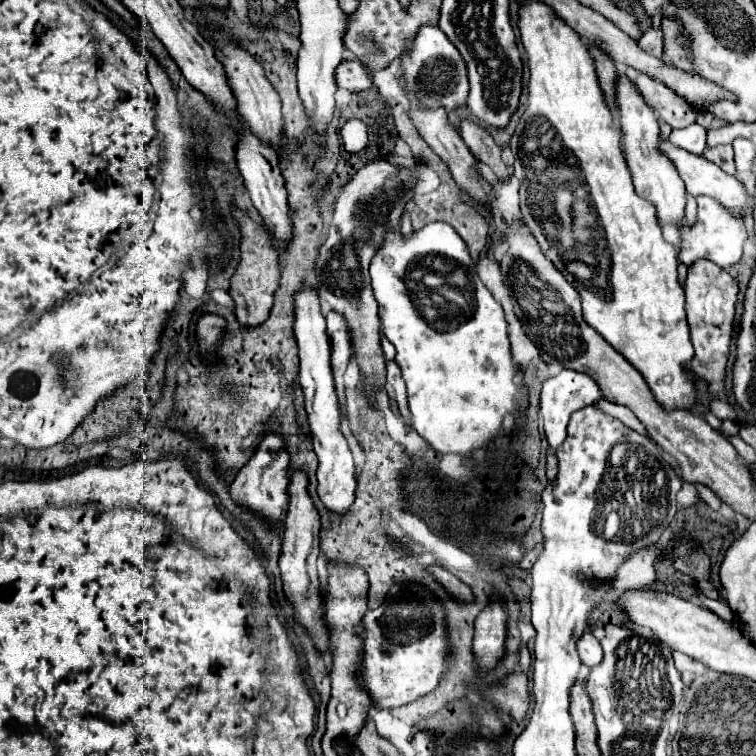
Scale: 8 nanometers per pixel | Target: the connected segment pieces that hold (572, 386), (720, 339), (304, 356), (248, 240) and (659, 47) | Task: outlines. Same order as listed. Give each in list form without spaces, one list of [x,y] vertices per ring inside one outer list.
[[[562,370],[558,376],[548,378],[544,382],[544,388],[542,388],[542,394],[540,394],[540,412],[542,412],[542,418],[544,418],[544,430],[546,430],[548,444],[552,448],[558,448],[566,438],[566,426],[568,426],[568,420],[570,420],[572,412],[576,412],[584,406],[596,404],[600,398],[604,398],[604,396],[598,388],[598,384],[582,372]]]
[[[708,260],[694,262],[694,266],[686,276],[686,312],[690,324],[690,340],[694,346],[694,358],[684,368],[692,376],[708,382],[710,412],[718,420],[734,420],[734,422],[738,422],[738,414],[724,394],[724,378],[732,344],[738,290],[740,290],[738,280]]]
[[[306,288],[296,294],[296,322],[294,322],[296,342],[300,348],[300,386],[304,394],[306,414],[310,420],[310,434],[314,440],[314,450],[318,454],[318,494],[328,510],[344,514],[354,502],[356,490],[356,466],[352,450],[342,434],[342,408],[334,388],[332,364],[330,364],[330,342],[326,334],[326,320],[320,312],[318,294]]]
[[[236,210],[236,220],[240,222],[242,232],[242,244],[240,244],[240,262],[236,268],[236,274],[230,278],[230,296],[236,304],[236,318],[240,324],[256,328],[264,324],[270,316],[270,308],[274,306],[274,292],[280,282],[280,270],[278,270],[278,252],[272,248],[268,232],[264,232],[246,212]]]
[[[652,28],[648,32],[644,32],[644,36],[640,38],[640,48],[662,58],[662,52],[664,52],[664,36],[662,36],[662,28]]]

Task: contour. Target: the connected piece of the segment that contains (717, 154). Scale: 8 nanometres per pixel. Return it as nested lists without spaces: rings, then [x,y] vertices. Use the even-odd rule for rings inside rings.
[[[720,144],[720,146],[714,146],[714,148],[706,148],[704,156],[708,160],[712,160],[714,164],[718,164],[724,172],[728,172],[728,174],[736,172],[734,156],[732,156],[732,146],[730,144]]]

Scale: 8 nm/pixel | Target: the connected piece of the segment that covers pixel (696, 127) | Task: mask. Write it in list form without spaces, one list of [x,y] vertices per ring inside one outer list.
[[[690,124],[690,126],[682,128],[682,130],[672,130],[668,140],[674,146],[684,148],[684,150],[700,156],[702,150],[706,148],[706,130],[700,124]]]

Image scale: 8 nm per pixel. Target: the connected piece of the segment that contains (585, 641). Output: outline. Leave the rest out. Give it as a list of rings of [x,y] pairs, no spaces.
[[[584,634],[580,640],[578,640],[578,654],[582,658],[582,662],[590,668],[598,666],[602,662],[602,646],[600,642],[592,636],[592,634]]]

